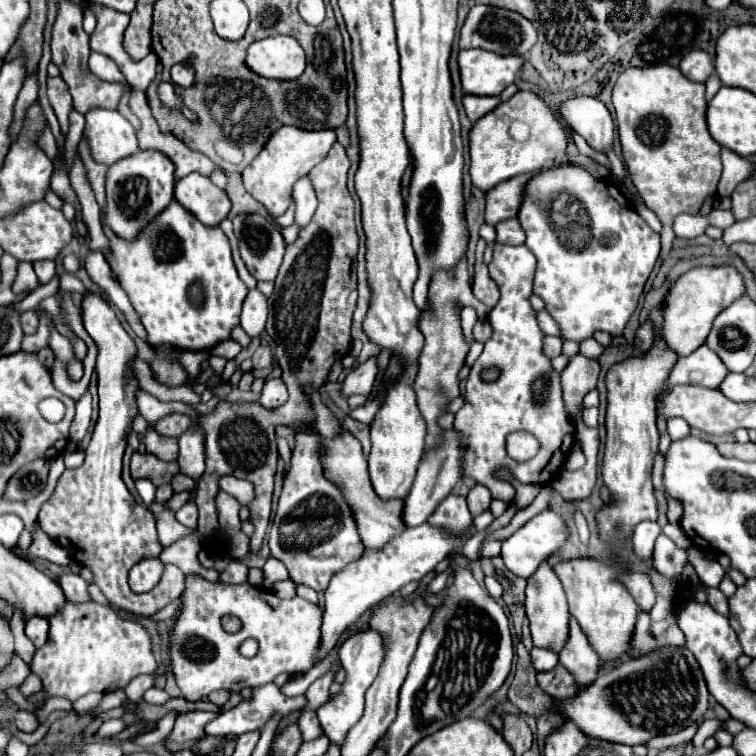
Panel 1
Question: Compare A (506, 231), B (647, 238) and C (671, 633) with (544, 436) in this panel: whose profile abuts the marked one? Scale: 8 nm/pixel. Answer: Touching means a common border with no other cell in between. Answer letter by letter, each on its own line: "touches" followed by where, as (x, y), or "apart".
A: touches (509, 244)
B: touches (535, 267)
C: apart

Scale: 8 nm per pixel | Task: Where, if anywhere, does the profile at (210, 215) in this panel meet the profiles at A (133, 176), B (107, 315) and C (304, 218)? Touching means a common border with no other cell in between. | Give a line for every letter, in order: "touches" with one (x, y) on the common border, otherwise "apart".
A: touches (174, 190)
B: apart
C: apart

